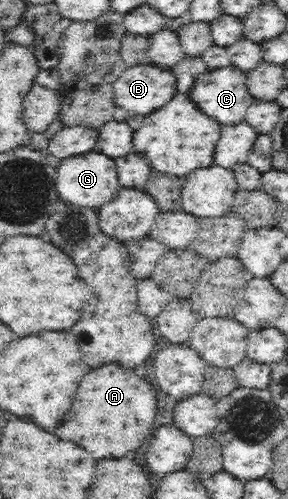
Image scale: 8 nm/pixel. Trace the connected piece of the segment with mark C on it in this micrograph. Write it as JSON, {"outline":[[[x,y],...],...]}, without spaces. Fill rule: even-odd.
{"outline":[[[232,65],[207,72],[195,82],[191,96],[199,110],[213,116],[221,126],[237,126],[254,100],[246,86],[246,76]]]}

